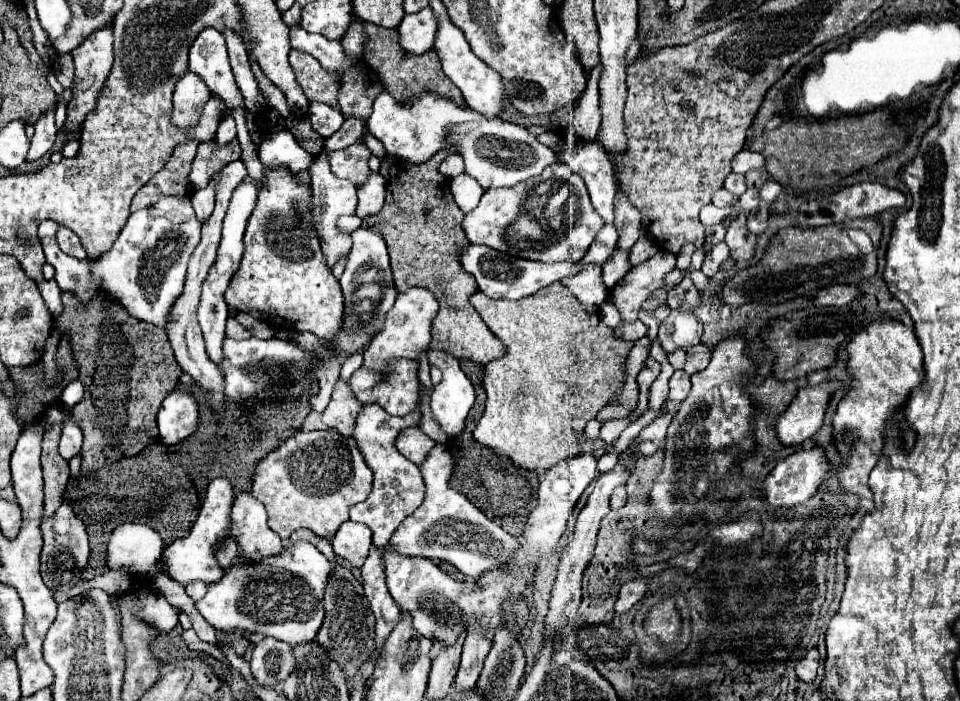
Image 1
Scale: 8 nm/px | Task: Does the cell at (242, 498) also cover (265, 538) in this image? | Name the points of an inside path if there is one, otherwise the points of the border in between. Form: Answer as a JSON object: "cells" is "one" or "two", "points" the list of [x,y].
{"cells":"one","points":[[258,518]]}

